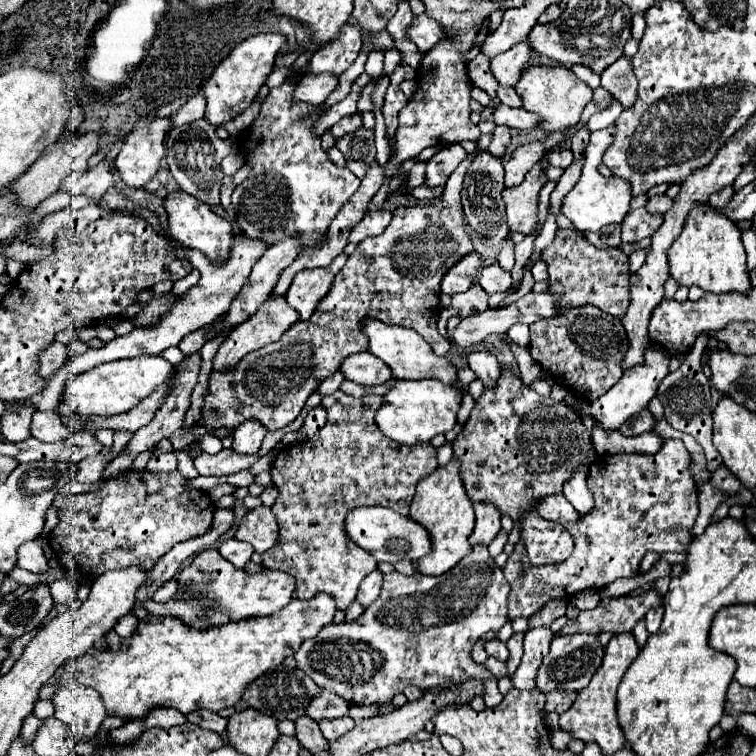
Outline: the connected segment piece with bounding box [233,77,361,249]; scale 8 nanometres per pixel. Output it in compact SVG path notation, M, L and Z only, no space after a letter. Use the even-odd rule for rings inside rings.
M297 77L293 83L283 83L281 87L271 89L269 97L263 101L261 113L255 119L255 123L247 131L247 159L253 163L253 169L249 177L235 189L233 193L233 207L235 207L235 219L243 235L249 239L265 241L269 247L279 243L285 235L299 235L301 237L301 249L305 247L317 247L327 231L333 217L341 211L341 207L351 199L351 195L359 187L359 179L349 171L333 165L327 157L327 153L321 149L321 139L313 133L313 123L319 119L319 113L313 113L313 105L307 103L293 103L293 89L295 89Z

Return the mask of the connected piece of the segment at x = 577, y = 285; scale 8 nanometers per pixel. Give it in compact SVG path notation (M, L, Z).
M557 229L553 243L543 249L541 259L549 267L549 289L557 295L557 313L593 303L609 315L625 315L629 307L629 259L619 247L599 249L577 229Z

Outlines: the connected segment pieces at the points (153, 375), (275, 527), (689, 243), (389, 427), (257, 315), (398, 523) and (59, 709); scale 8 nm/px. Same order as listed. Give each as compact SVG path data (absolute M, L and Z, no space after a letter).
M139 355L135 359L119 359L111 363L103 363L93 371L85 371L75 375L65 385L65 395L61 397L61 407L55 413L65 417L81 417L89 419L91 415L97 417L113 417L119 413L129 411L139 401L143 401L157 385L169 379L173 373L173 365L165 361L161 355Z
M257 507L257 509L251 509L241 519L241 525L237 527L235 537L251 543L257 553L265 553L269 547L277 543L277 531L279 531L279 523L271 513L271 509Z
M695 205L685 219L685 227L669 249L671 275L679 285L697 285L709 293L743 293L749 295L751 283L747 275L745 249L739 227L709 205Z
M437 379L421 381L397 381L385 395L375 413L375 423L381 433L397 443L415 445L419 441L431 441L435 435L445 435L457 423L457 411L461 407L461 391L453 385L445 385Z
M281 295L281 299L267 299L247 321L243 321L241 325L237 325L227 339L221 343L215 359L213 359L213 369L223 369L229 365L235 365L237 361L241 361L241 357L245 357L249 351L261 349L267 343L273 343L277 339L281 339L281 335L299 321L297 311L293 311L293 307L289 307L289 303L285 303L285 297Z
M357 507L345 517L345 531L349 533L349 539L369 551L377 561L397 563L401 559L419 559L431 551L429 535L425 535L425 529L411 521L409 517L403 517L395 513L393 509L385 507Z
M79 683L57 685L53 705L55 717L67 725L75 741L91 741L105 719L105 707L97 691Z

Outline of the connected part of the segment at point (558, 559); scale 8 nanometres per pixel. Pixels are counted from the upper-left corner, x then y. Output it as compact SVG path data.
M535 511L523 513L521 537L533 565L563 563L573 553L573 537L557 523L541 519Z

